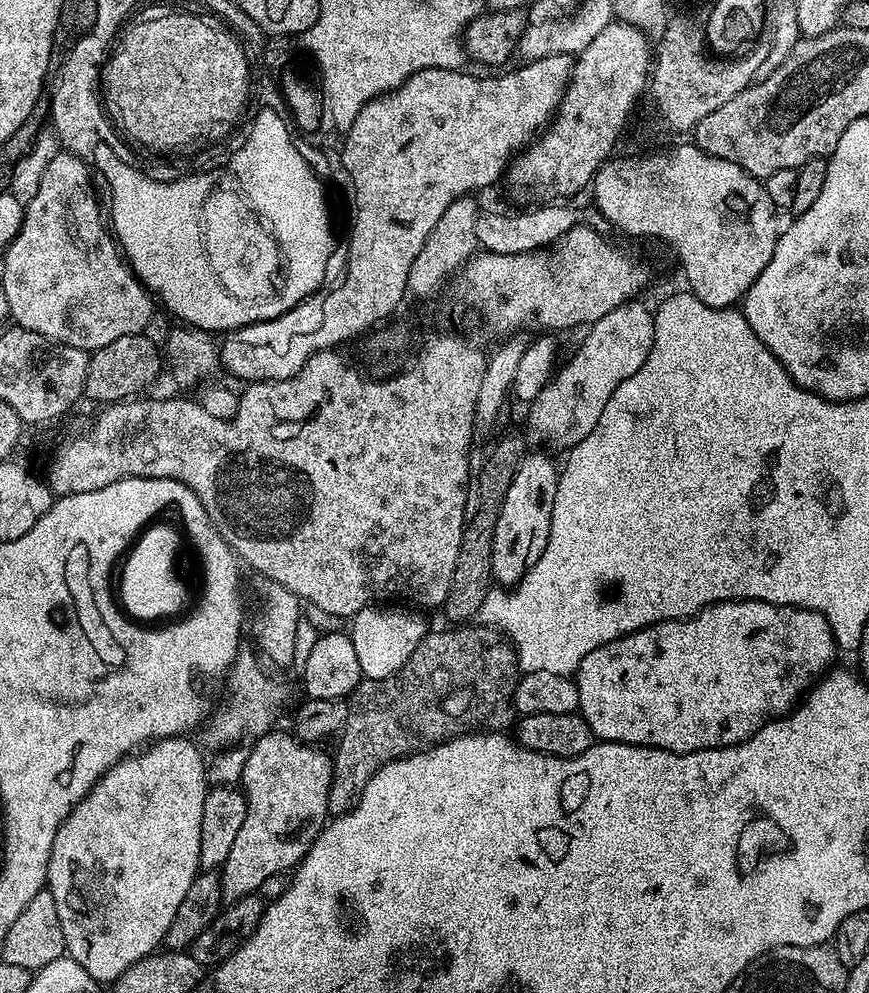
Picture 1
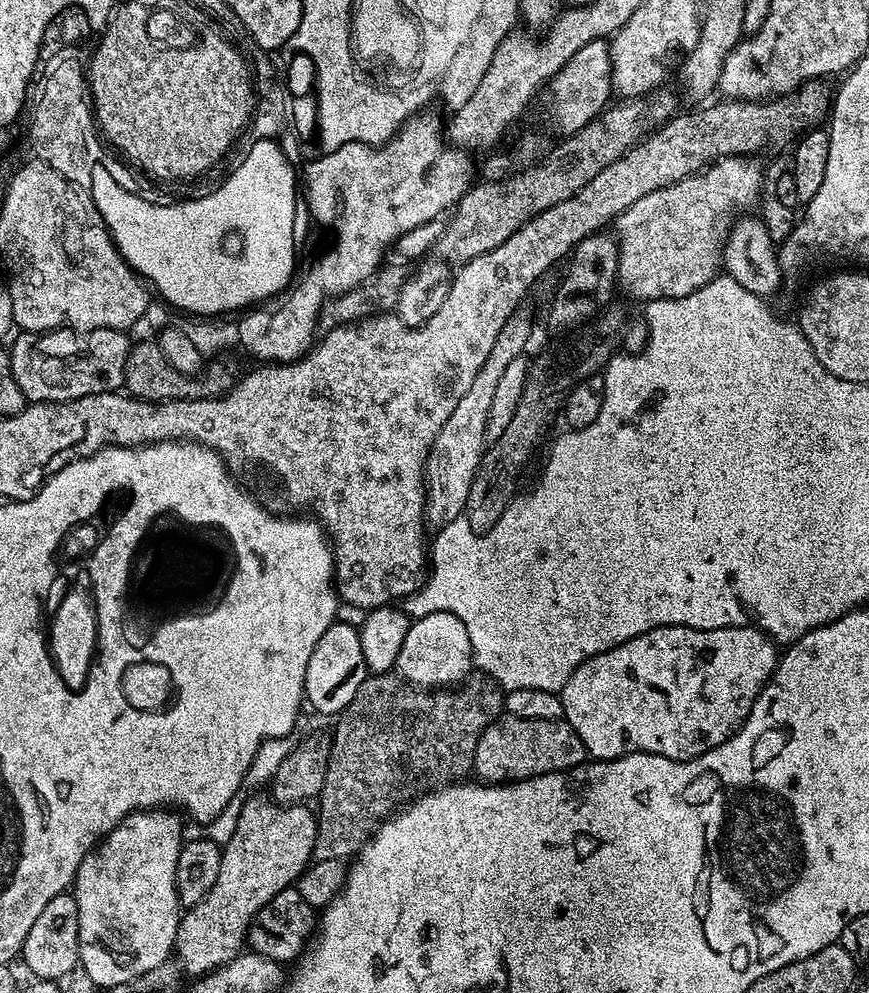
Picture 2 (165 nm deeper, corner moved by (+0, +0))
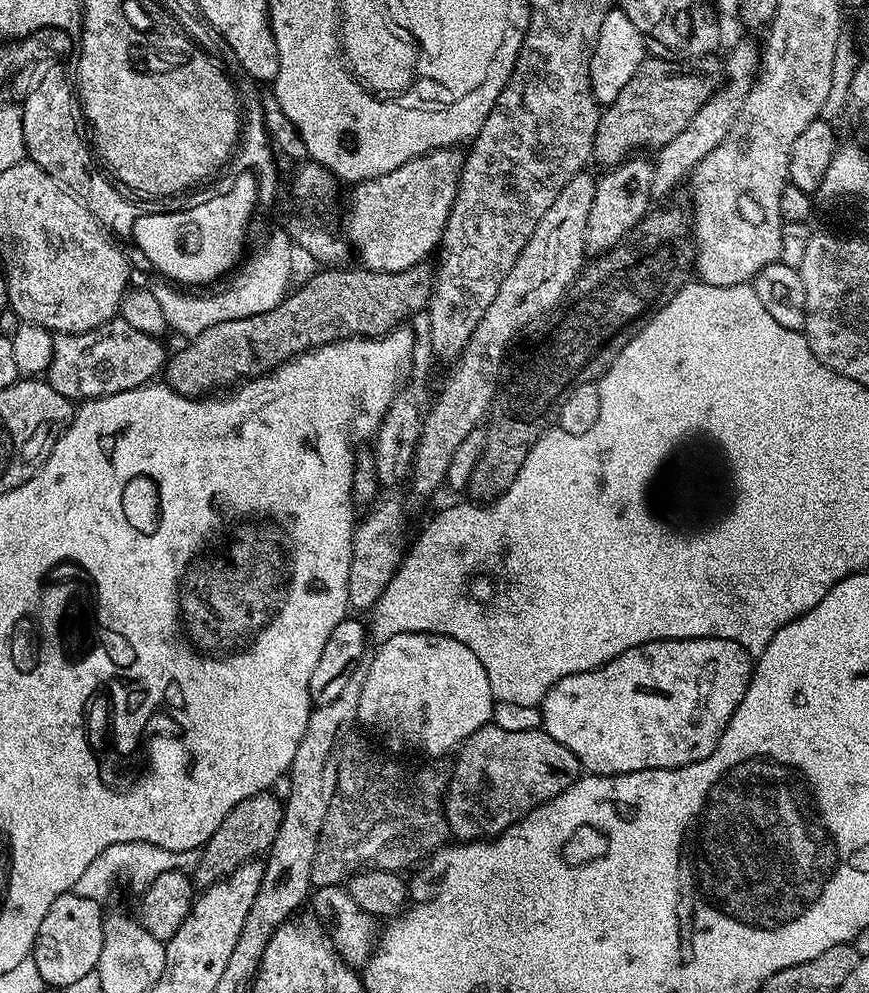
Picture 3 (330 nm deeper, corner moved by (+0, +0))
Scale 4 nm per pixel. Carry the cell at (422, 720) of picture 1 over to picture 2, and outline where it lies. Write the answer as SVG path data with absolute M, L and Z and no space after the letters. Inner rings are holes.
M396 674L369 675L368 679L362 682L362 686L358 686L358 694L354 694L354 698L350 698L350 706L346 706L343 712L339 713L338 719L335 721L335 723L337 722L336 733L333 731L330 736L332 750L328 753L326 778L318 797L320 808L318 807L316 812L316 837L314 838L314 850L312 851L313 857L316 860L338 859L342 861L355 857L356 853L364 847L364 843L373 839L381 825L401 806L407 805L415 800L417 796L422 796L426 792L434 792L437 788L442 788L446 784L467 777L464 775L469 775L472 772L472 759L474 758L474 750L478 746L478 738L486 730L486 726L490 726L496 721L496 717L501 715L503 707L504 692L500 685L483 674L469 675L467 680L447 690L417 690L401 680L399 675Z

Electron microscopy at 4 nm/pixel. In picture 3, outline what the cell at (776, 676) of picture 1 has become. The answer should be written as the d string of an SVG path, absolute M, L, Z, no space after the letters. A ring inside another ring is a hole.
M694 638L693 640L651 640L642 646L634 646L618 658L598 666L594 670L586 670L582 674L570 674L562 678L547 694L544 700L538 705L540 710L540 722L546 734L554 738L557 742L562 742L566 750L578 758L581 769L585 773L594 776L617 776L618 774L630 774L638 770L654 770L655 768L681 768L687 764L692 764L696 760L706 758L718 746L718 738L726 730L734 710L738 710L738 702L742 702L742 694L750 686L752 677L753 657L748 655L748 651L738 642L730 642L722 638Z

